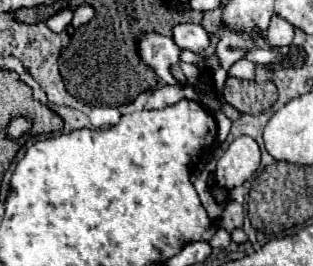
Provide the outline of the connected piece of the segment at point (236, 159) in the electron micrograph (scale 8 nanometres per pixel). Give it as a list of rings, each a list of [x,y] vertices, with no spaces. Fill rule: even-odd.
[[[250,136],[236,138],[216,166],[216,180],[224,188],[242,186],[260,166],[260,148]]]

